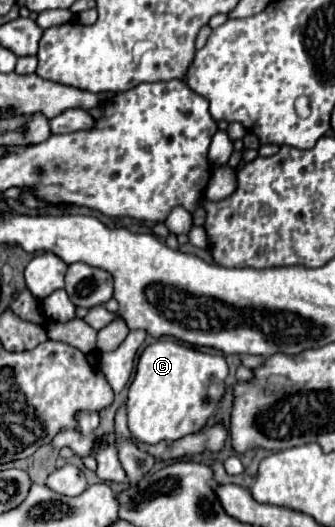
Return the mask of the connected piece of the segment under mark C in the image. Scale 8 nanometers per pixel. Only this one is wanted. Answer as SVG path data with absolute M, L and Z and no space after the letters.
M165 336L147 345L137 361L137 373L129 385L129 431L137 441L175 441L201 431L213 417L225 393L227 363L223 355L211 355Z

